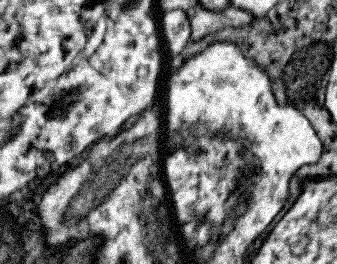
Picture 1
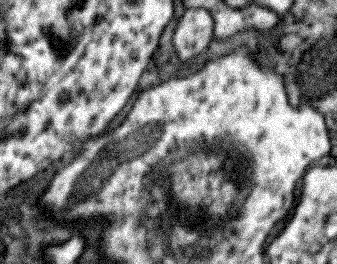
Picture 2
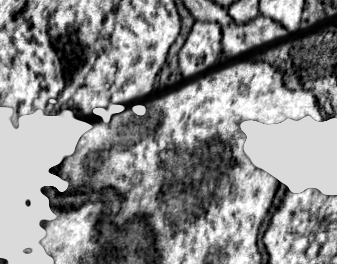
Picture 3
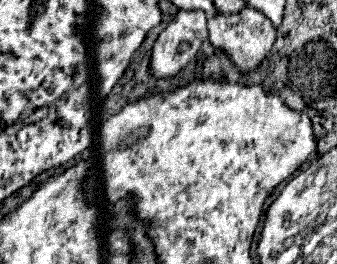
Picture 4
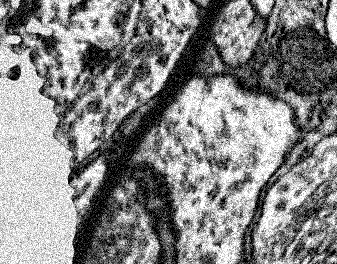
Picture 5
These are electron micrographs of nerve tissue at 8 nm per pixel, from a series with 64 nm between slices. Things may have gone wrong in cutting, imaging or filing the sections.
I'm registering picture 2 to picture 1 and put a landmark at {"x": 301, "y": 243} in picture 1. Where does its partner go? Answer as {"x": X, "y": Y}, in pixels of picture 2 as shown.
{"x": 321, "y": 240}

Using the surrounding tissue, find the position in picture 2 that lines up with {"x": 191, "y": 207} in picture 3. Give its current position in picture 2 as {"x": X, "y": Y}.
{"x": 197, "y": 220}

